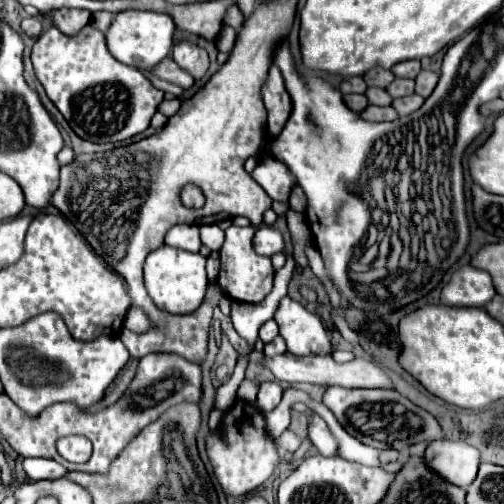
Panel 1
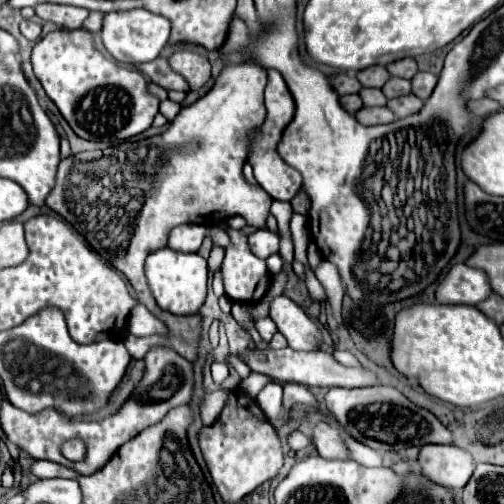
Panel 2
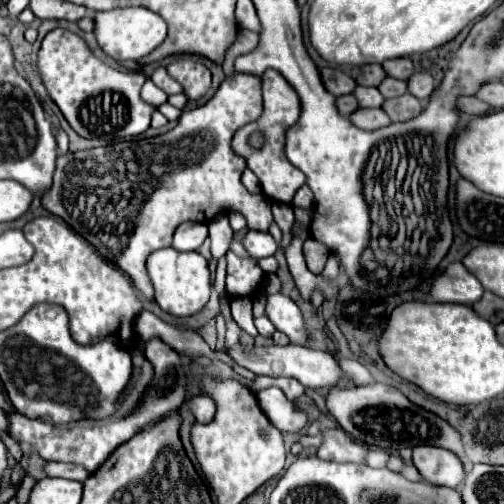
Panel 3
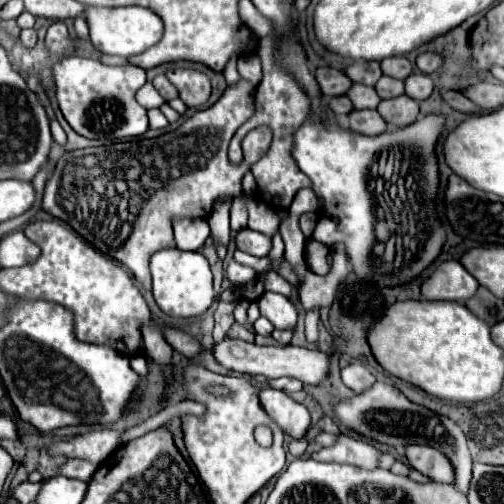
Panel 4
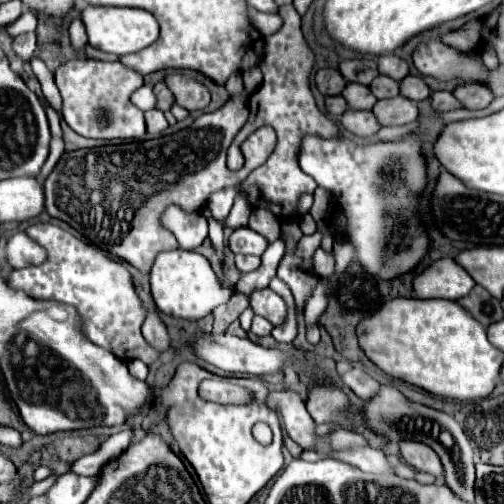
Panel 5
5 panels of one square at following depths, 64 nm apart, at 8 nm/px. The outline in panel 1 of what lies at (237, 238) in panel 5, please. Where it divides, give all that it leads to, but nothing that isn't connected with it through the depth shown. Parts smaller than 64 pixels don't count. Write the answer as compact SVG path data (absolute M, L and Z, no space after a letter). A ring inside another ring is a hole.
M266 224L256 230L256 236L252 238L252 244L256 248L256 254L260 254L260 256L272 256L272 254L284 250L282 234L276 228L266 226Z

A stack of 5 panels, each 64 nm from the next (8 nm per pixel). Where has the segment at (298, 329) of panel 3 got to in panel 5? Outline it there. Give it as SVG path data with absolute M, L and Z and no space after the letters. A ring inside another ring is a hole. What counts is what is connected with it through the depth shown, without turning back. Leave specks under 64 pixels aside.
M256 288L250 296L248 296L250 308L254 310L254 314L264 316L266 320L270 320L274 326L284 322L286 316L286 304L284 300L272 292L270 288Z

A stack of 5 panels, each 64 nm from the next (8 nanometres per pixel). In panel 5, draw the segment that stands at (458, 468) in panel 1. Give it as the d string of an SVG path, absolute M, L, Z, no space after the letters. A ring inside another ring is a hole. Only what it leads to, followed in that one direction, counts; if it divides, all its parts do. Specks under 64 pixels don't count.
M402 440L400 442L400 456L412 468L416 468L420 472L430 472L438 480L442 480L442 462L436 456L436 452L432 448L428 448L426 444L412 442L412 440Z

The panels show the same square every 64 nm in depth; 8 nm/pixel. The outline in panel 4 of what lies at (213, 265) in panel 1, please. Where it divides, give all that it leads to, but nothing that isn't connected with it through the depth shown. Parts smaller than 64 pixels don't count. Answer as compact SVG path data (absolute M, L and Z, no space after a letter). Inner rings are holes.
M220 200L220 204L216 204L216 208L214 208L214 214L208 216L208 224L210 224L211 237L215 247L219 243L227 247L230 241L230 204L232 204L232 200Z

